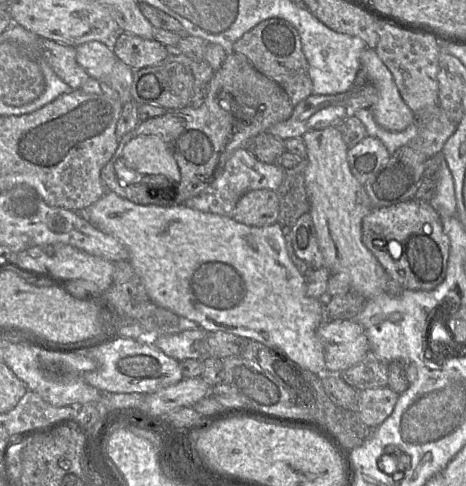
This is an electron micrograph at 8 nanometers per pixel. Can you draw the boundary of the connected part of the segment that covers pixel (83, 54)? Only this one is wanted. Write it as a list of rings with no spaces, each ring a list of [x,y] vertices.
[[[90,41],[75,49],[78,64],[97,81],[108,74],[118,60],[111,50],[110,44]]]

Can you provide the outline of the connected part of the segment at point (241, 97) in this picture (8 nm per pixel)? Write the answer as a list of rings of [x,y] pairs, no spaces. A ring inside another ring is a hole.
[[[231,52],[209,82],[203,104],[198,108],[188,105],[167,110],[158,117],[139,122],[137,127],[118,142],[113,157],[101,170],[101,179],[107,191],[140,205],[177,206],[206,189],[218,177],[235,150],[244,148],[252,137],[268,132],[276,123],[289,119],[293,113],[287,93],[275,81],[260,73],[242,54]],[[155,135],[162,139],[174,157],[180,171],[177,183],[166,188],[149,188],[142,183],[127,183],[119,179],[115,164],[123,148],[133,138]]]

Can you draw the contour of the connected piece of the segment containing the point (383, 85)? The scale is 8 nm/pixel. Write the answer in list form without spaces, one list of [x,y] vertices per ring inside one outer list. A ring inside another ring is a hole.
[[[366,48],[360,56],[361,67],[368,74],[368,81],[377,90],[377,101],[371,106],[371,111],[375,121],[384,129],[391,132],[405,130],[415,122],[415,115],[402,99],[392,73],[383,63],[373,48]]]

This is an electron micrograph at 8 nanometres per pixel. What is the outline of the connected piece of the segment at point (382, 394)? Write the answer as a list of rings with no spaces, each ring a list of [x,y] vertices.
[[[388,386],[358,391],[357,417],[369,428],[381,425],[393,412],[399,395]]]

